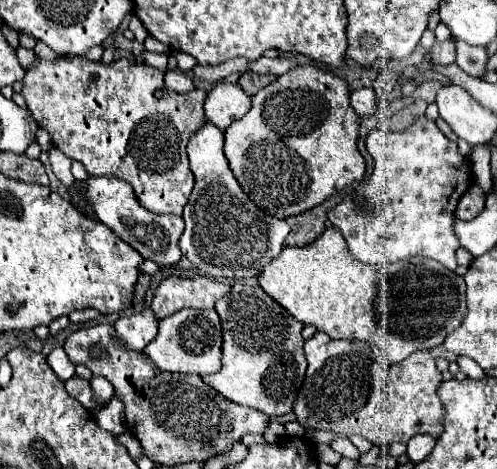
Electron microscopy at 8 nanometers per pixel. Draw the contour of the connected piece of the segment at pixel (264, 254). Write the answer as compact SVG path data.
M204 124L188 142L190 168L196 184L184 206L186 230L180 236L180 250L198 270L212 278L242 280L258 276L260 270L280 254L290 226L254 206L234 178L224 156L224 134L214 124Z

